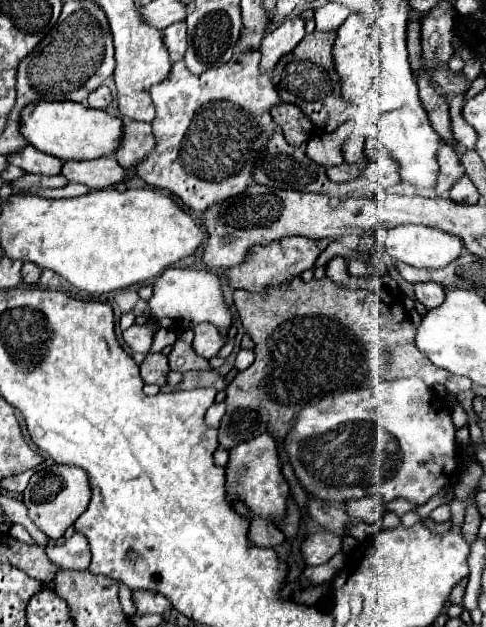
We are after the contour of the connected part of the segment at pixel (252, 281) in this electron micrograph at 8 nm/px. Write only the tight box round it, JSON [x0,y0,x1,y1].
[227,237,321,291]

